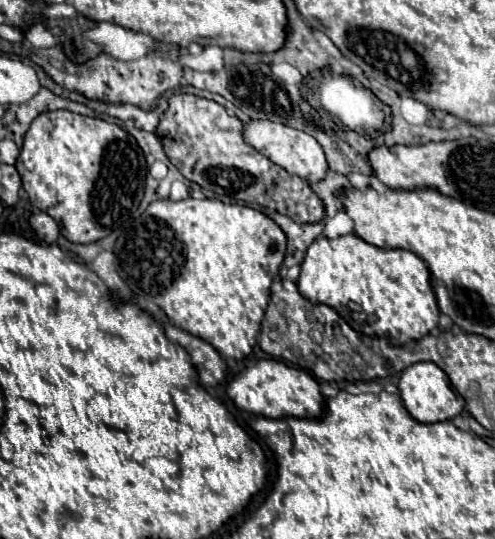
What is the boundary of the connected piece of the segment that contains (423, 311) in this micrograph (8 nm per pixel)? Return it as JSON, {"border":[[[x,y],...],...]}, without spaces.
{"border":[[[355,234],[333,240],[319,236],[307,248],[297,288],[309,302],[335,308],[353,330],[389,338],[395,346],[421,340],[437,328],[439,308],[425,262],[409,250],[379,248]]]}

